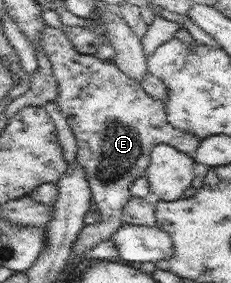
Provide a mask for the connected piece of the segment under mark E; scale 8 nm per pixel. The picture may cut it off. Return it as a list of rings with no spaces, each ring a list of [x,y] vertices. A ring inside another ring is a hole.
[[[45,24],[44,27],[41,35],[41,47],[46,52],[51,63],[52,73],[58,82],[58,96],[56,96],[55,102],[60,106],[62,115],[75,135],[78,149],[77,163],[84,168],[92,199],[101,213],[101,220],[93,225],[85,225],[80,231],[78,239],[73,243],[71,259],[74,259],[74,263],[80,263],[82,259],[79,257],[83,253],[94,249],[99,243],[110,240],[114,233],[124,225],[123,209],[133,196],[130,193],[130,186],[137,177],[145,175],[153,147],[158,144],[166,144],[194,157],[201,138],[174,127],[167,118],[165,104],[144,92],[141,85],[120,71],[114,62],[110,63],[94,55],[82,55],[76,51],[74,44],[70,43],[62,28],[52,28]]]

